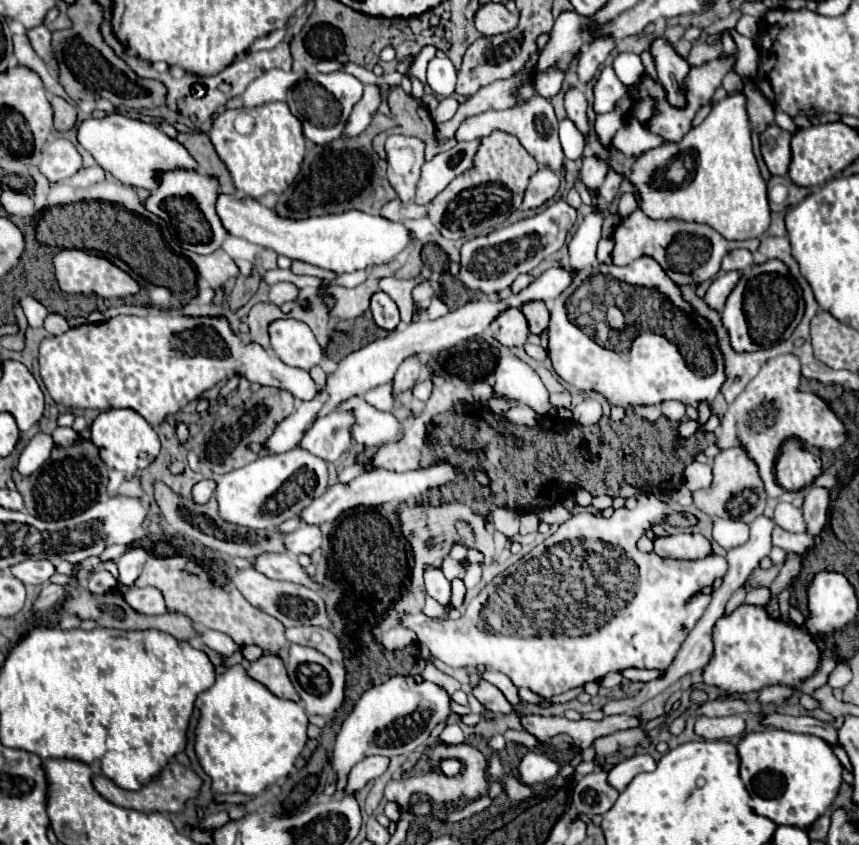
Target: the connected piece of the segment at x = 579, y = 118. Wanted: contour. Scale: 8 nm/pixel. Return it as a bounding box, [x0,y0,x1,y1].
[565,87,589,133]

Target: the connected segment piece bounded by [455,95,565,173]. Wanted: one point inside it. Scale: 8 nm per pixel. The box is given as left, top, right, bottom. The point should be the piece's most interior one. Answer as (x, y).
(534, 123)

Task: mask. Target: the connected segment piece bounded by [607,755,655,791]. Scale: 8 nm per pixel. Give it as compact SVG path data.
M633 755L619 761L615 767L611 767L611 771L607 773L607 781L617 791L623 791L635 775L643 771L653 771L653 769L655 769L655 761L651 755Z

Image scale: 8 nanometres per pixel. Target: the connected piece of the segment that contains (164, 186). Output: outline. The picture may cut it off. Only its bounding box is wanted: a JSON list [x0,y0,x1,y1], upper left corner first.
[149,169,219,201]

